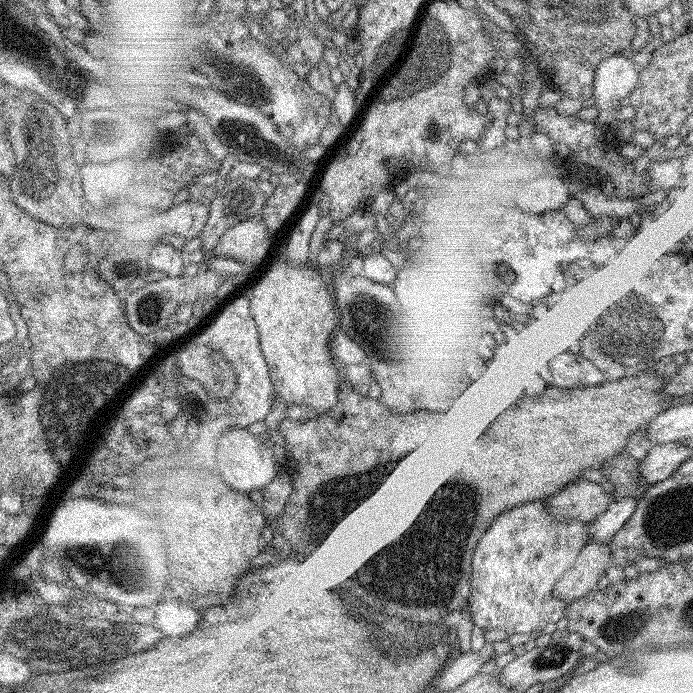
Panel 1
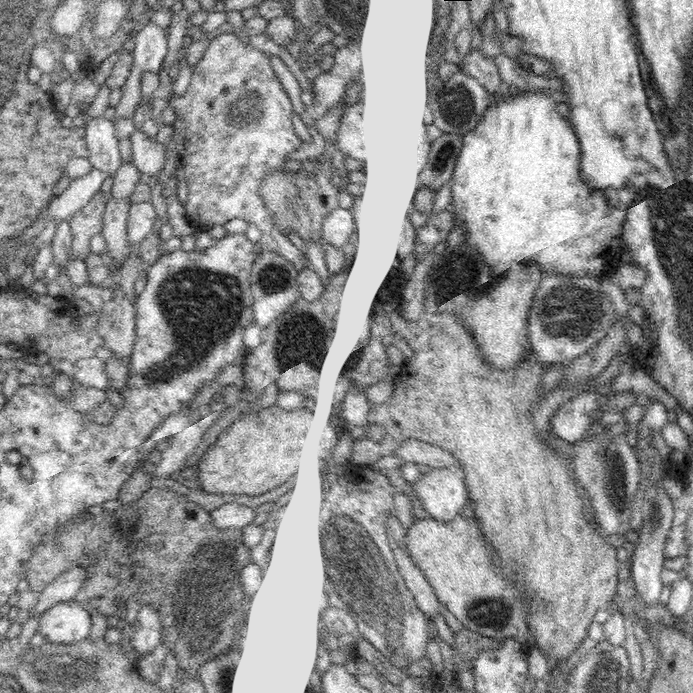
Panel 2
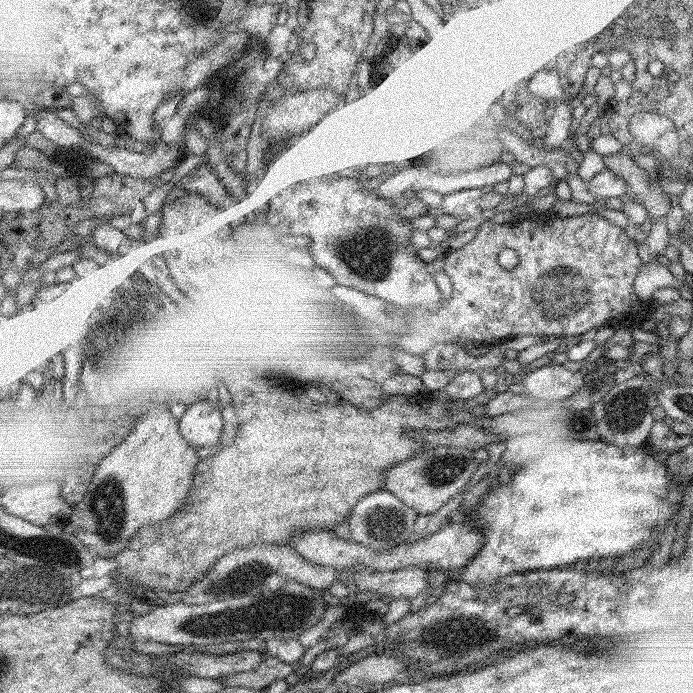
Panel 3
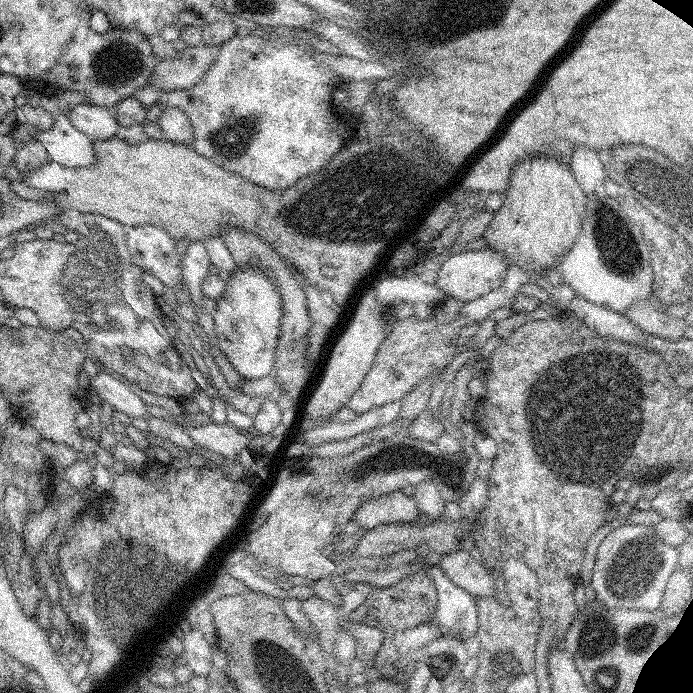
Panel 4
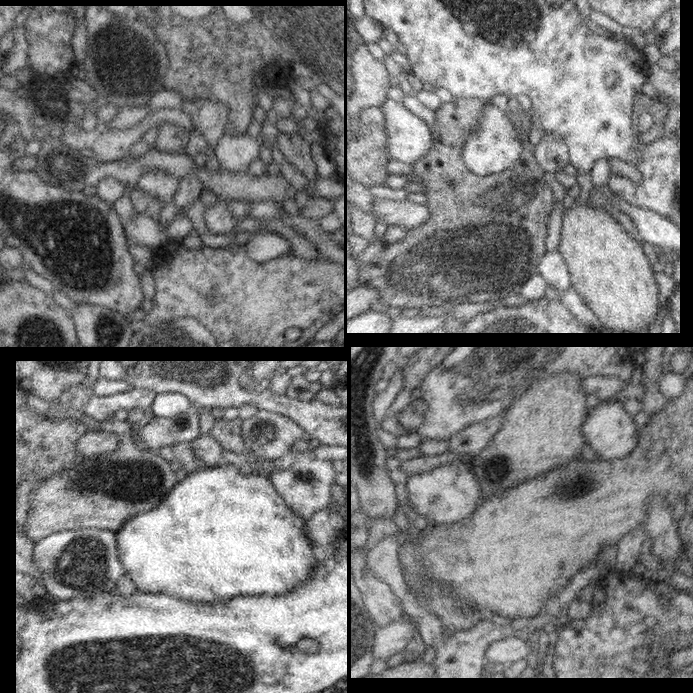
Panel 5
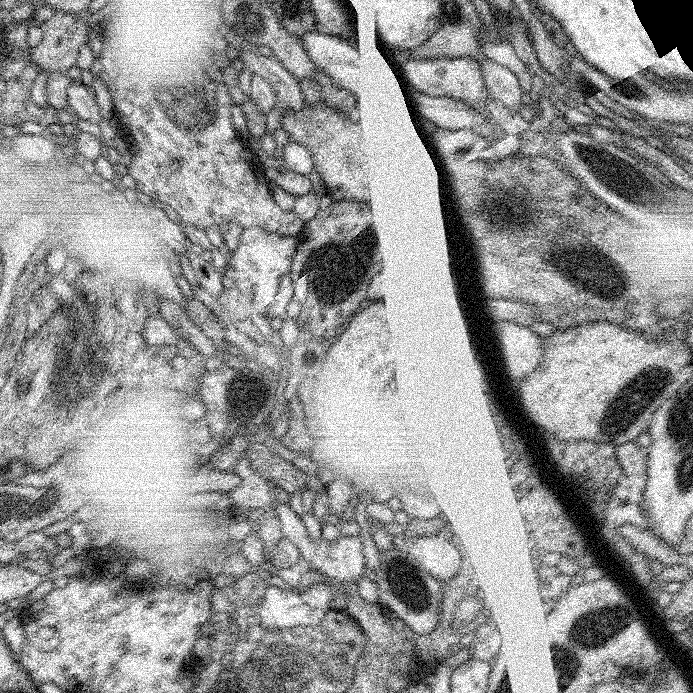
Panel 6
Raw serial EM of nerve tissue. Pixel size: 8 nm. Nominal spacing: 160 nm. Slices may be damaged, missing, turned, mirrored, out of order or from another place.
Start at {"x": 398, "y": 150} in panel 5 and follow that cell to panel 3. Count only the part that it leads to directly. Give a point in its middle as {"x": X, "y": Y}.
{"x": 3, "y": 117}

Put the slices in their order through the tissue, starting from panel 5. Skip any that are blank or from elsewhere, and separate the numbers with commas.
5, 2, 3, 6, 1, 4

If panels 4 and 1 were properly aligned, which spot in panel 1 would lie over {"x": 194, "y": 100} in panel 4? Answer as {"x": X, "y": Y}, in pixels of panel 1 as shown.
{"x": 592, "y": 529}

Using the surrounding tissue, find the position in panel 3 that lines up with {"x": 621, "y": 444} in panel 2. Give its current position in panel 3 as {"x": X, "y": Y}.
{"x": 267, "y": 586}

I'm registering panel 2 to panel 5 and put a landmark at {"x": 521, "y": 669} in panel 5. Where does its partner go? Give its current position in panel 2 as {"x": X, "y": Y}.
{"x": 661, "y": 602}

